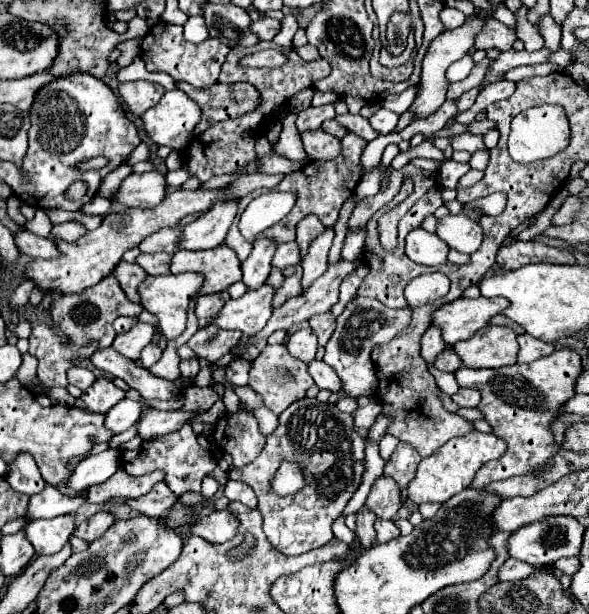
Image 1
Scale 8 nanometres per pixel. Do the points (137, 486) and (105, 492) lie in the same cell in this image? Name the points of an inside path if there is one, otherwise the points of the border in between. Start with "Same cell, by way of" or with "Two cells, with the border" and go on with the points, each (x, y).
Same cell, by way of (121, 487)

